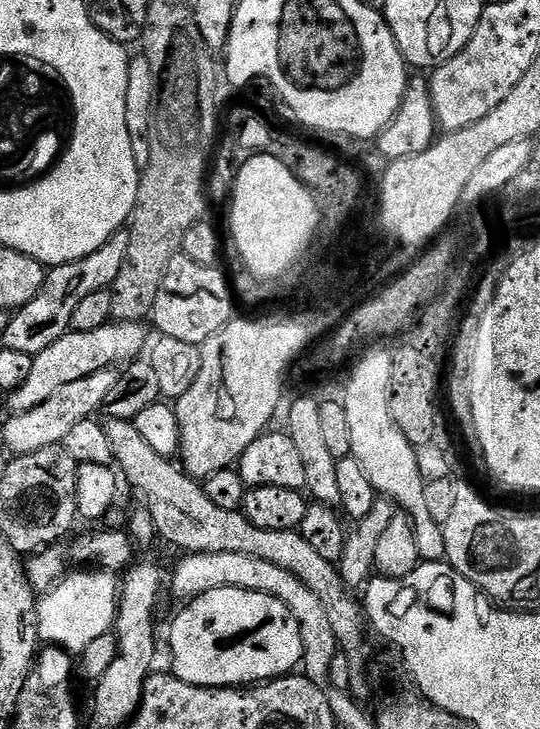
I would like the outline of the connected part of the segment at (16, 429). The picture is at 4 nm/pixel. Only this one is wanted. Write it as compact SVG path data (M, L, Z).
M105 366L93 376L84 376L81 380L70 382L62 386L46 402L34 406L34 410L29 412L17 412L9 415L8 421L4 424L4 444L16 456L25 456L31 452L40 452L44 448L55 448L63 445L66 434L78 422L95 417L96 411L99 413L106 402L106 394L114 390L118 382L120 372L115 367Z

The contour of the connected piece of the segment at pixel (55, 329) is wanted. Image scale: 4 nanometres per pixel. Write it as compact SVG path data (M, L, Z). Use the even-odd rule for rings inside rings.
M121 230L114 233L101 248L94 250L94 254L74 262L55 265L45 275L44 285L38 295L9 319L6 330L2 334L3 347L25 352L34 357L54 342L58 342L70 331L70 317L82 302L82 298L111 289L122 266L128 261L129 250L130 231Z

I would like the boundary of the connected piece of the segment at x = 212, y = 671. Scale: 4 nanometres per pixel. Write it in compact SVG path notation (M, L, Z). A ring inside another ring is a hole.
M215 588L185 604L188 605L177 614L172 624L171 671L177 678L195 684L197 688L228 688L252 686L285 675L288 647L292 640L294 644L298 628L292 622L284 624L284 619L289 619L290 613L282 601L245 588Z

